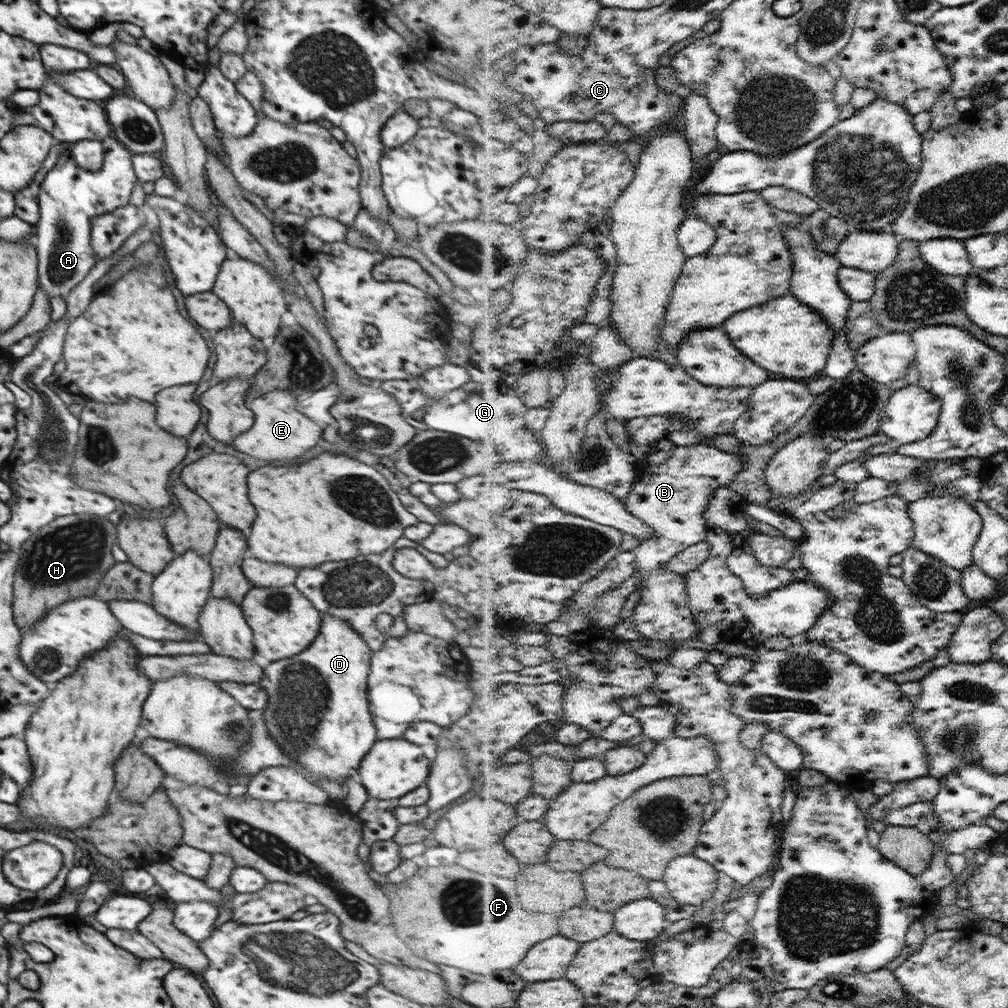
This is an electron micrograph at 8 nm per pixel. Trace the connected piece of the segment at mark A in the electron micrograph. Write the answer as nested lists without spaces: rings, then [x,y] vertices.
[[[108,135],[101,141],[104,147],[104,164],[100,169],[97,171],[82,169],[72,160],[68,151],[62,151],[56,161],[56,166],[46,173],[39,188],[39,220],[34,225],[36,234],[34,245],[38,256],[39,285],[44,289],[44,293],[50,295],[50,298],[66,296],[92,270],[97,263],[96,253],[92,249],[92,235],[90,235],[93,220],[101,214],[110,214],[116,208],[128,205],[132,188],[137,181],[133,169],[134,154],[113,135]]]

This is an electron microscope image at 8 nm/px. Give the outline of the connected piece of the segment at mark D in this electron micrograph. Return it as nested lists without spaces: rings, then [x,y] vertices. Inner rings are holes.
[[[321,614],[320,634],[316,640],[296,656],[264,663],[264,677],[258,681],[258,686],[266,690],[267,704],[263,708],[264,722],[278,744],[278,748],[310,772],[309,782],[328,780],[328,782],[346,783],[348,777],[358,773],[358,766],[368,750],[378,740],[376,725],[369,709],[367,698],[367,682],[370,672],[372,651],[368,644],[348,626],[344,620]]]

